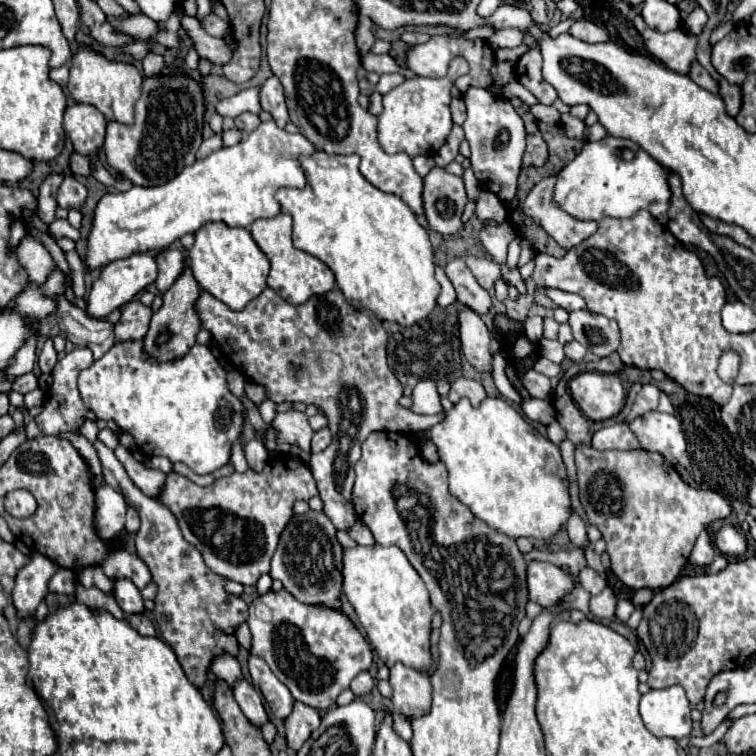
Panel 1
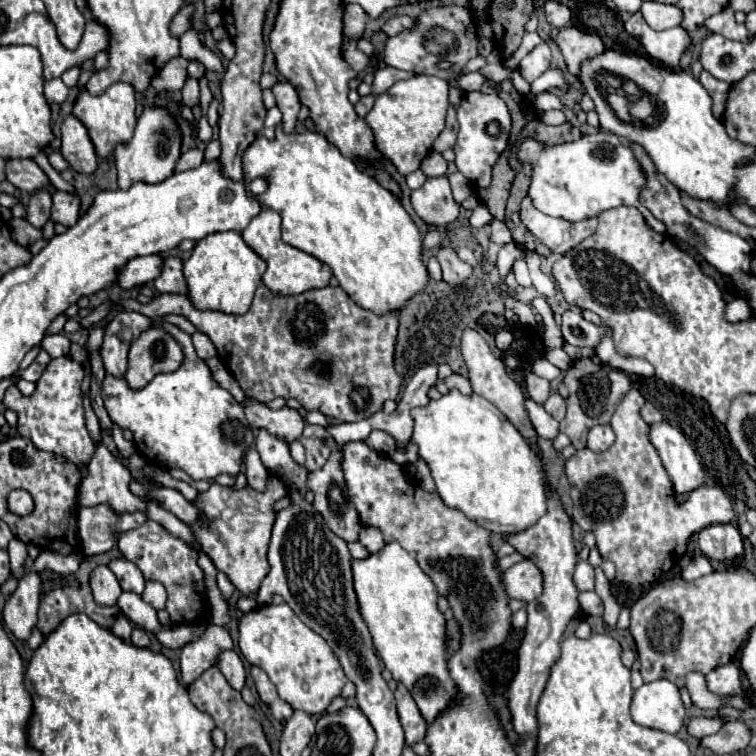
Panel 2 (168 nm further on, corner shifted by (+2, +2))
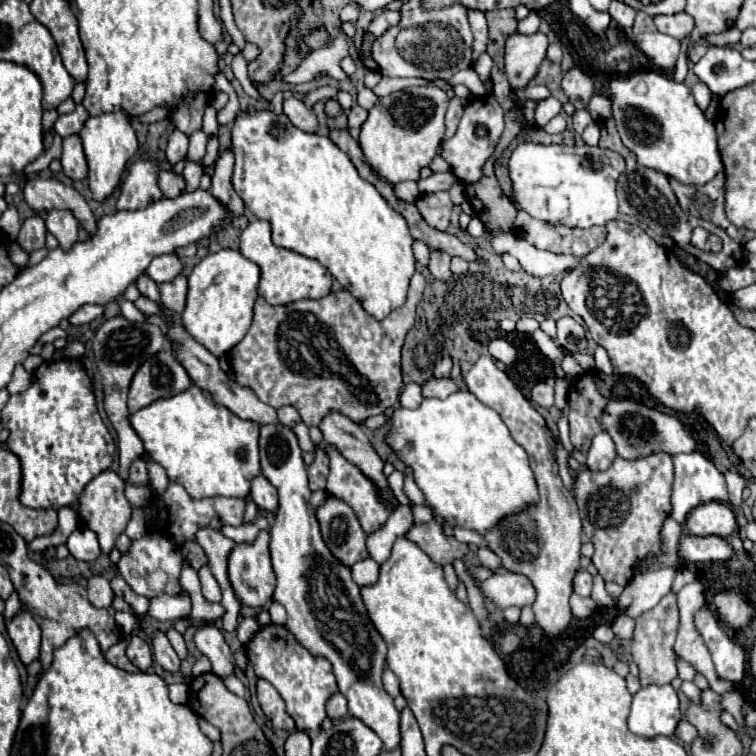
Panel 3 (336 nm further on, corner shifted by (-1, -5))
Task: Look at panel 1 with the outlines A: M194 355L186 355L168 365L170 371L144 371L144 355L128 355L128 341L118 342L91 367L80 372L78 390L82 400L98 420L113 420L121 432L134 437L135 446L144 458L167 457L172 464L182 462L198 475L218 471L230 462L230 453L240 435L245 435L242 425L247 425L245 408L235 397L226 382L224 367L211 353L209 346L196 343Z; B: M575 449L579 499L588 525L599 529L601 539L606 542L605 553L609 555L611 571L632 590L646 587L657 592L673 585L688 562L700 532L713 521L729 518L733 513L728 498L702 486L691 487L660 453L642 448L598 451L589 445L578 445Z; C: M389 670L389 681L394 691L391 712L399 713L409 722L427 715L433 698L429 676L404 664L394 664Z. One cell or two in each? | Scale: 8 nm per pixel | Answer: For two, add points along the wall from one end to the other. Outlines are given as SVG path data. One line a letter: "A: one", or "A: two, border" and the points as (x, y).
A: one
B: one
C: one

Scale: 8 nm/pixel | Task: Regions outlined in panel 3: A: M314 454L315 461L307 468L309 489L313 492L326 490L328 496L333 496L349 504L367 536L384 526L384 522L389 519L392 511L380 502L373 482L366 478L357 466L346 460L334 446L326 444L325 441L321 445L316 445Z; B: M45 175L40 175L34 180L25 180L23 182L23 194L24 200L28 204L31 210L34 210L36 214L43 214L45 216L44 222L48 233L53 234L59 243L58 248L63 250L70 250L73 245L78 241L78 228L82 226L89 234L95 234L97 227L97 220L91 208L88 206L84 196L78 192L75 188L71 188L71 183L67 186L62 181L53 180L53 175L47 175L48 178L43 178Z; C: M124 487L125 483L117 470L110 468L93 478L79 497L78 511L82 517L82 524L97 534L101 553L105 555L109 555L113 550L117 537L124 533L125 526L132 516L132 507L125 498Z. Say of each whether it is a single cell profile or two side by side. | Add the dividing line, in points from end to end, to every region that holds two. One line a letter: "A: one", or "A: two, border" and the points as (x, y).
A: two, border (320, 445), (319, 447), (328, 459), (329, 470), (325, 483), (326, 489)
B: two, border (43, 214), (50, 209), (67, 209), (79, 225)
C: one

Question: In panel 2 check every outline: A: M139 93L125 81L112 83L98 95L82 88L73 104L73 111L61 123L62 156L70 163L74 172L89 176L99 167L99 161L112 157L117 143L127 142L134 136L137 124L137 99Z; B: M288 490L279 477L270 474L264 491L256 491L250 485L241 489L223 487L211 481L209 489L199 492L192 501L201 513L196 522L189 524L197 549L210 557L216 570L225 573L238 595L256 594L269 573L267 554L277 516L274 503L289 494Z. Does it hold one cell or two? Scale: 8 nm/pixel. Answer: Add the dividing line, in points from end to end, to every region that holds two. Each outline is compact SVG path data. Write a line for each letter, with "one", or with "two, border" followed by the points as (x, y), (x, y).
A: two, border (71, 113), (87, 130), (100, 160)
B: one

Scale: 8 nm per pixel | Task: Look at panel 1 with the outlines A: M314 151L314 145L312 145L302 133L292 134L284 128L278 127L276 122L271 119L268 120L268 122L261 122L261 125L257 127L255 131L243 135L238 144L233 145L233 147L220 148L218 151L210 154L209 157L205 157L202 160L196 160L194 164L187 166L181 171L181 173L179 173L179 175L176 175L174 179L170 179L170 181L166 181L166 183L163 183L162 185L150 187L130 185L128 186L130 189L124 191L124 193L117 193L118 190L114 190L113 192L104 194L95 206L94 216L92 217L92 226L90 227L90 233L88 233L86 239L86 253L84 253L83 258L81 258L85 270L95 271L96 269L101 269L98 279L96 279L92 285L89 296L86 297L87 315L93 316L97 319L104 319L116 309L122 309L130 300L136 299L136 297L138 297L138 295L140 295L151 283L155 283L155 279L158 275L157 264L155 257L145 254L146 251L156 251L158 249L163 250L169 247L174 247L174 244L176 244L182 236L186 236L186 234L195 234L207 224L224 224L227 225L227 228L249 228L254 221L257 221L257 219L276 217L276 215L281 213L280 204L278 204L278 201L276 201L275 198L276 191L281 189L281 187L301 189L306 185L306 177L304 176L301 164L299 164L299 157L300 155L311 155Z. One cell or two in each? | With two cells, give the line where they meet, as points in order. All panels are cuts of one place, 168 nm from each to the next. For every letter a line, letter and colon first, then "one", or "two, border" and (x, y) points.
A: two, border (144, 252), (136, 252), (124, 259), (116, 259), (100, 268)

